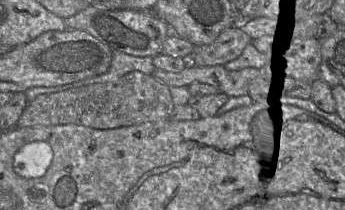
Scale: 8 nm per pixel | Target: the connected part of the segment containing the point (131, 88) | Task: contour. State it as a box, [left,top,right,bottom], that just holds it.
[16,71,174,129]

